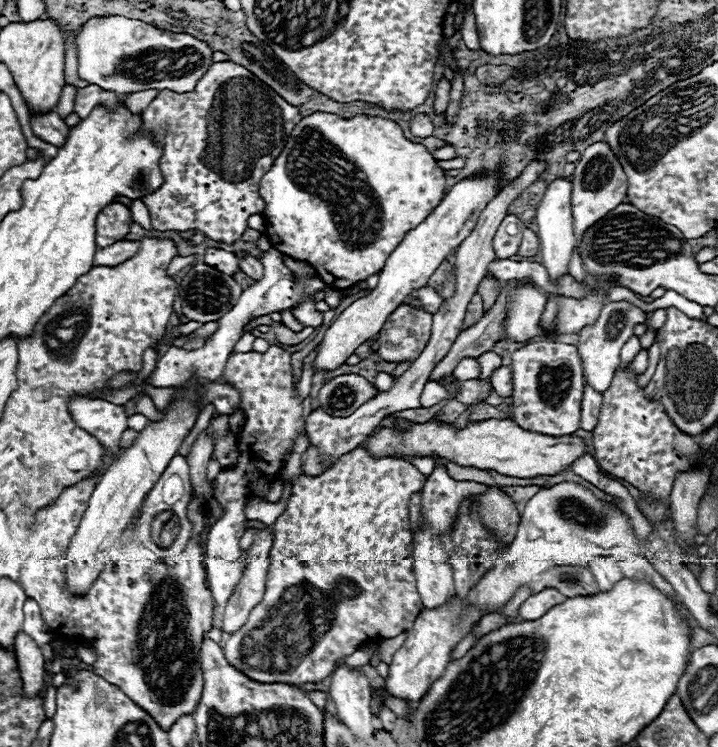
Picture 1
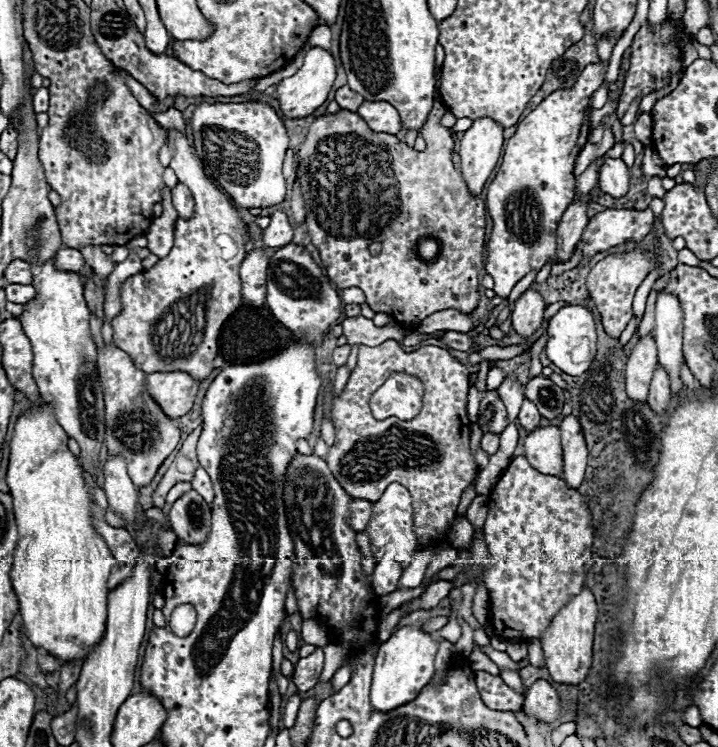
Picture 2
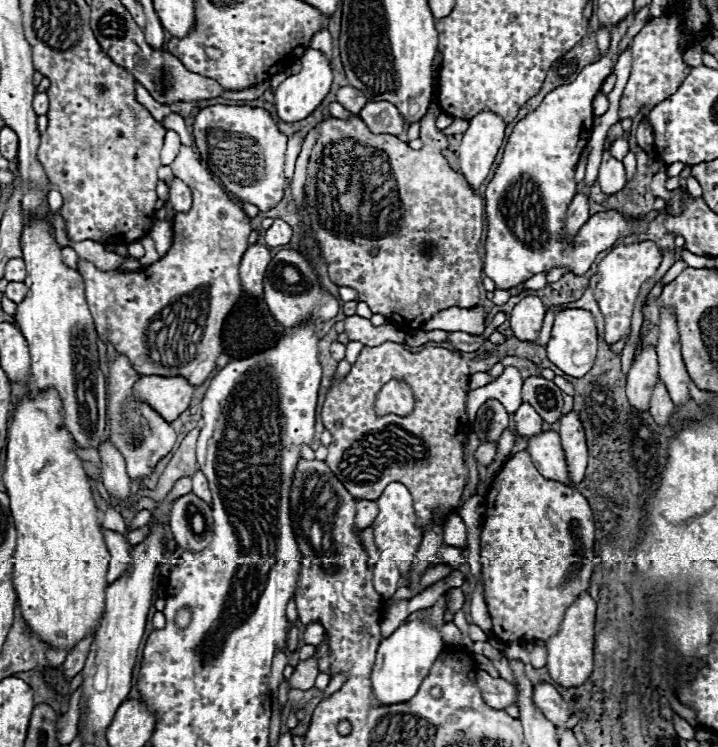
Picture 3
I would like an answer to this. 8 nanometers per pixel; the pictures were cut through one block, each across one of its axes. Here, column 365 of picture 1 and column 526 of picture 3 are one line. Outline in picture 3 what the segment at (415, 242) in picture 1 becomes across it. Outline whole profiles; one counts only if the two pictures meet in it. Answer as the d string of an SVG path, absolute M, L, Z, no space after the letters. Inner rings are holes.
M526 296L514 306L510 314L510 330L518 340L534 344L538 340L544 314L546 314L546 308L542 306L540 298Z

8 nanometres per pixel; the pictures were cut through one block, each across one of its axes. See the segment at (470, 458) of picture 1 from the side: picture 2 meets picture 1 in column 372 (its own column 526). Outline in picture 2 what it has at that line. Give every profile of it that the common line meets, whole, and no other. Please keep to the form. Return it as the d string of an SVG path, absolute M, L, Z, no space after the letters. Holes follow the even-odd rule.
M540 426L528 432L524 440L524 456L542 474L562 476L562 448L558 426Z

